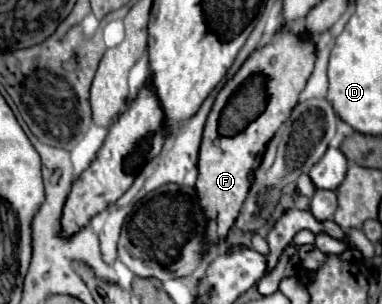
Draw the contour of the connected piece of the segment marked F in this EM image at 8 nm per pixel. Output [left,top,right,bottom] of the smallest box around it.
[196,30,316,242]

